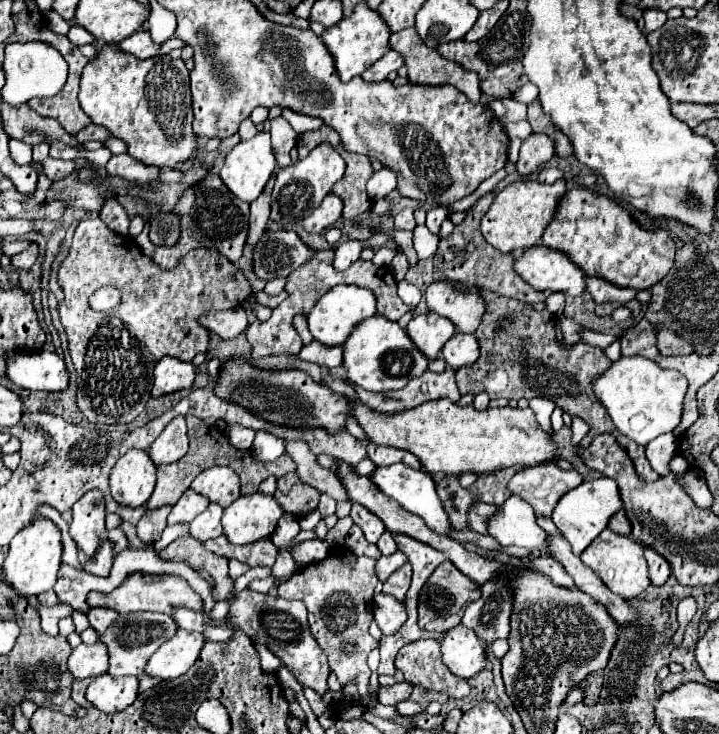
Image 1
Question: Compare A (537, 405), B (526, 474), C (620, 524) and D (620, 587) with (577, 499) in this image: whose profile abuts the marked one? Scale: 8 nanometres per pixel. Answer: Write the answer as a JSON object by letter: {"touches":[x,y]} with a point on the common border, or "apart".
{"A":"apart","B":{"touches":[561,497]},"C":{"touches":[612,515]},"D":{"touches":[592,541]}}

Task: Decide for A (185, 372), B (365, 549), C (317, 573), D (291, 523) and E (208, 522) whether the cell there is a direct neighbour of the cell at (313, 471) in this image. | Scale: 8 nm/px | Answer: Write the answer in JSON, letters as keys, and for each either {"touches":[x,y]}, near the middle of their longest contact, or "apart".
{"A":"apart","B":"apart","C":"apart","D":"apart","E":"apart"}

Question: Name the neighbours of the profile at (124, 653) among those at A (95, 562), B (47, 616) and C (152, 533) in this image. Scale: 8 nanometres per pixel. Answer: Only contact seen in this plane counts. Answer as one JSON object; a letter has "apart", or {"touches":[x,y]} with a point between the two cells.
{"A":"apart","B":"apart","C":"apart"}

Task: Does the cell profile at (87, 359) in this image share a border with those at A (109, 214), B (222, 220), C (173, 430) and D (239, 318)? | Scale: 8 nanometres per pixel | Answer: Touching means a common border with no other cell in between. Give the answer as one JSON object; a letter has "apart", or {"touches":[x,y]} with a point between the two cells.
{"A":{"touches":[111,229]},"B":{"touches":[182,257]},"C":"apart","D":{"touches":[216,310]}}

